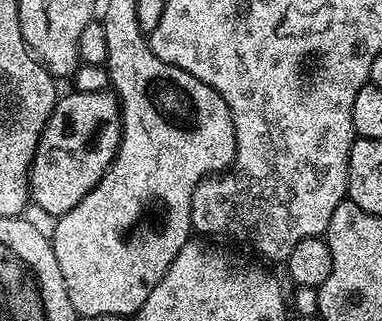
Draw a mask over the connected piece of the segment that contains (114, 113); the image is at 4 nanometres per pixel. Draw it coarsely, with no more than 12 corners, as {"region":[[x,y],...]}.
{"region":[[117,94],[58,96],[29,200],[62,217],[121,142]]}

